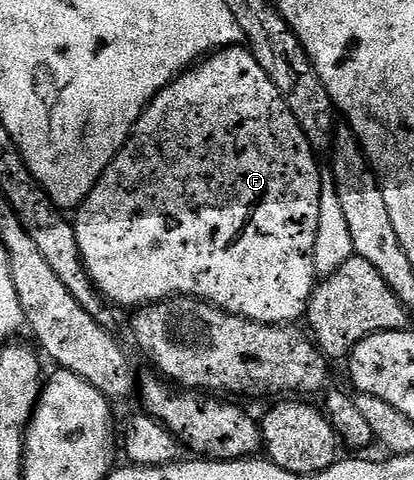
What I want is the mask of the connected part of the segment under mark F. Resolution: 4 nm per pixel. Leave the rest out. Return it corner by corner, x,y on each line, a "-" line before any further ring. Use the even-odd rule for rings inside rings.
241,44
214,50
155,95
148,108
141,113
141,119
133,126
133,135
129,137
125,147
114,156
113,163
102,172
95,188
76,211
79,252
93,283
101,289
110,303
121,308
144,308
154,302
164,302
170,296
188,296
193,300
220,306
228,314
250,318
252,322
293,324
304,319
315,289
313,249
315,236
319,233
319,200
323,173
322,167
317,167
316,157
318,155
313,145
307,140
303,128
299,128
285,97
279,92
263,64
255,58
253,51

